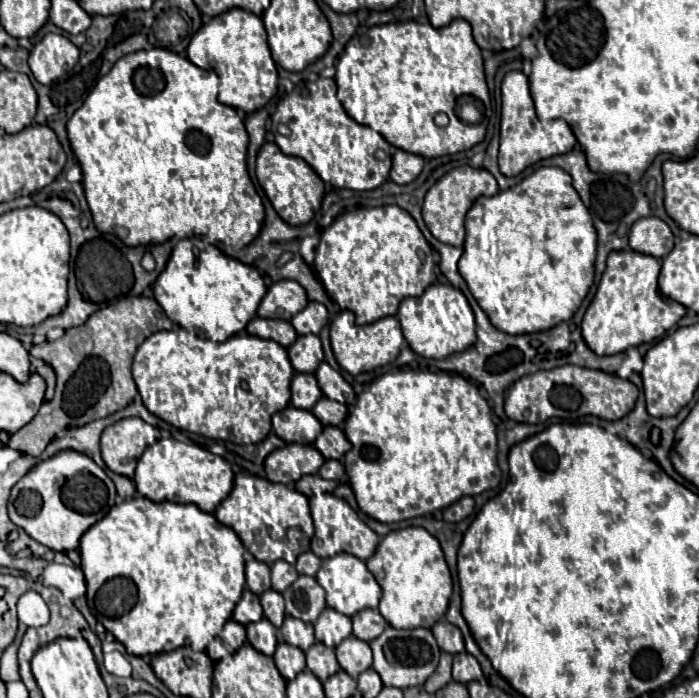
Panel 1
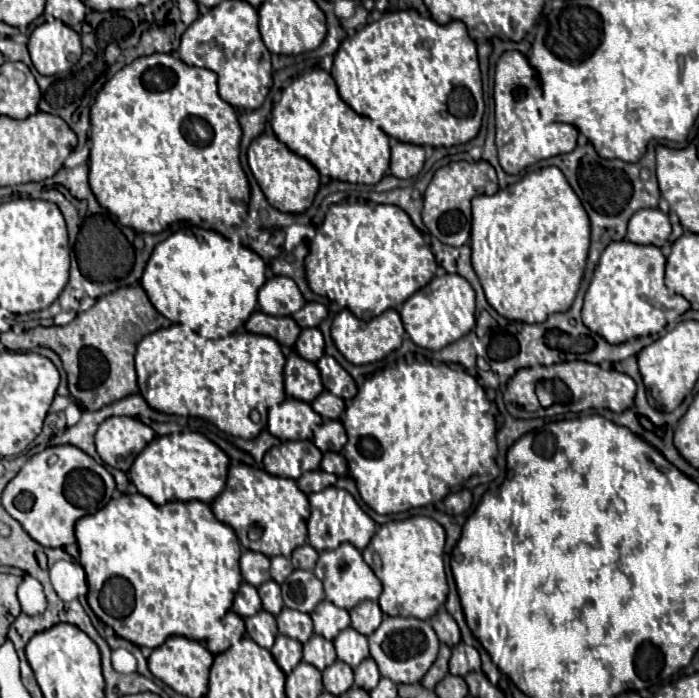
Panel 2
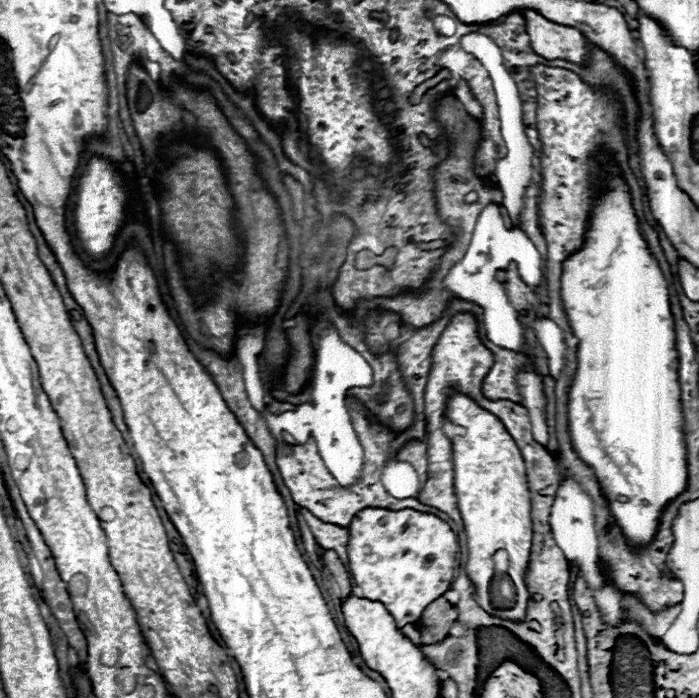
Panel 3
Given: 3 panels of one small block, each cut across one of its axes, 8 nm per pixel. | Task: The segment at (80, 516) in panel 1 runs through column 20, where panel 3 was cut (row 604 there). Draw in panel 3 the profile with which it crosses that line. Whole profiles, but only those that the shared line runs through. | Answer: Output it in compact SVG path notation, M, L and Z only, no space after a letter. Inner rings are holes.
M454 392L446 404L446 418L448 422L466 430L466 434L452 438L454 494L464 522L468 548L466 574L476 586L478 604L488 614L520 622L526 618L526 608L530 602L524 576L528 570L534 536L524 458L500 418L480 408L470 396Z

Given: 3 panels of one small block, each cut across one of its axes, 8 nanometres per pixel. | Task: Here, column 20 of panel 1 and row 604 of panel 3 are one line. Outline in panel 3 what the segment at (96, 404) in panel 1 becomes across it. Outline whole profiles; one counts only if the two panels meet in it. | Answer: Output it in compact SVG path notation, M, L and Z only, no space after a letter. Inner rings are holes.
M444 596L436 598L434 602L430 602L426 606L424 614L416 622L416 628L420 632L422 642L432 644L432 642L438 642L438 640L446 638L448 630L456 622L456 618L458 618L456 608Z

